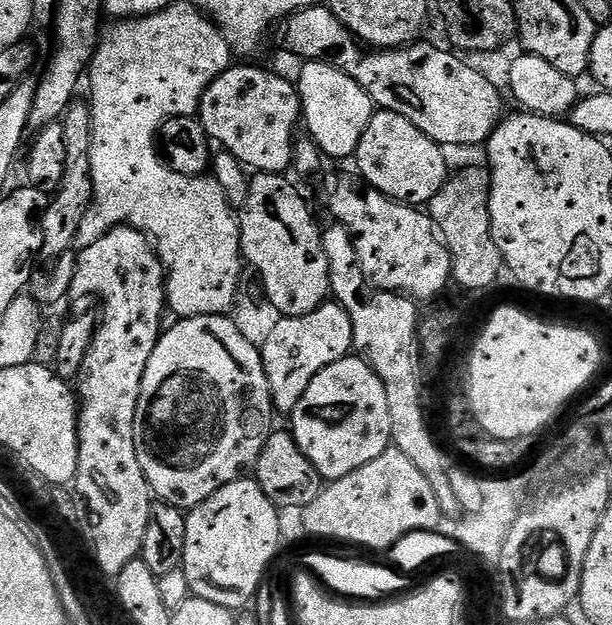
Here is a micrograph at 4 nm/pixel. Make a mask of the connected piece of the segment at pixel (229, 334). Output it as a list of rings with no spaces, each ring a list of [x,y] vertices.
[[[212,314],[211,316],[195,316],[194,318],[183,318],[171,331],[162,333],[157,339],[155,352],[151,352],[151,360],[147,360],[147,372],[143,372],[143,384],[139,392],[139,408],[135,412],[135,452],[139,456],[139,468],[143,468],[143,476],[149,481],[150,491],[160,501],[178,506],[180,510],[190,511],[198,506],[203,500],[207,500],[219,488],[231,484],[235,479],[242,477],[248,468],[256,467],[259,452],[263,452],[263,444],[267,444],[270,434],[275,429],[275,411],[273,408],[273,397],[267,384],[267,372],[263,368],[261,351],[258,346],[239,332],[232,317],[223,314]]]

